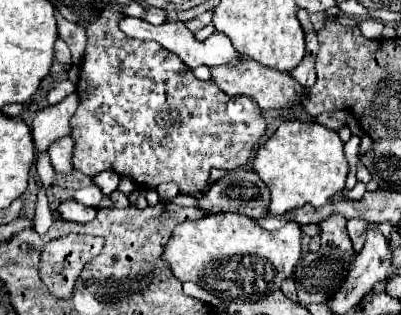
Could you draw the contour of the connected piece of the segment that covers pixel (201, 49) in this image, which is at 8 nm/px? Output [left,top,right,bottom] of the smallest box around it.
[121,18,241,68]

